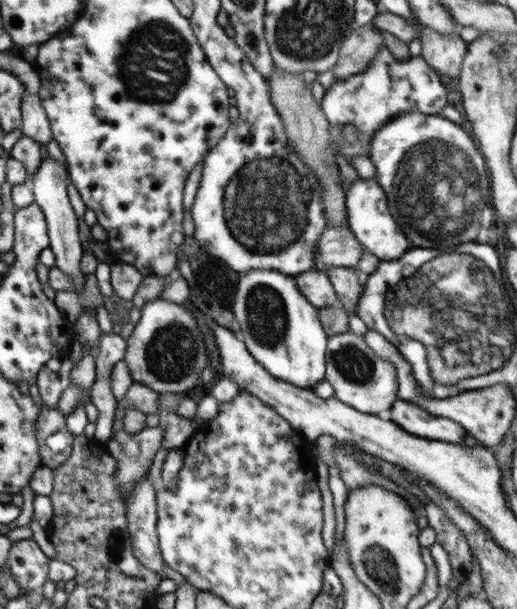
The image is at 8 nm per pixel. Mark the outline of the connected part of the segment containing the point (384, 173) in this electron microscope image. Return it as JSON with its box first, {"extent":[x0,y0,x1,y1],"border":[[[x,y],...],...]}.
{"extent":[367,111,490,249],"border":[[[410,111],[405,114],[399,114],[394,117],[391,121],[381,126],[370,139],[367,145],[367,155],[372,159],[376,169],[376,180],[378,184],[384,189],[386,193],[386,199],[388,200],[388,206],[393,219],[398,223],[398,226],[403,230],[405,237],[415,247],[435,247],[435,249],[443,249],[443,247],[451,247],[451,245],[457,245],[457,243],[467,243],[471,239],[477,237],[477,233],[480,234],[480,223],[481,212],[490,203],[490,175],[488,174],[488,167],[485,163],[483,154],[477,150],[475,144],[471,140],[471,137],[461,128],[461,126],[441,114],[427,115],[420,111]]]}

